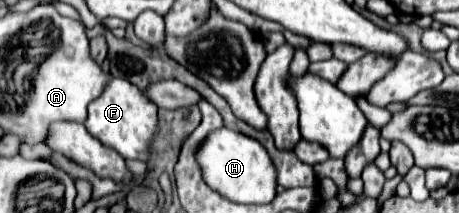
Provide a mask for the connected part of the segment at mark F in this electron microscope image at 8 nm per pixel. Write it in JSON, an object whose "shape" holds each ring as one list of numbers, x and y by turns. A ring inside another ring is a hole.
{"shape":[[110,79,106,91,90,103,84,125,102,145,112,147,124,159,138,159,146,163,152,157,152,143,158,135,158,107,146,99,138,87,126,83,126,79]]}

